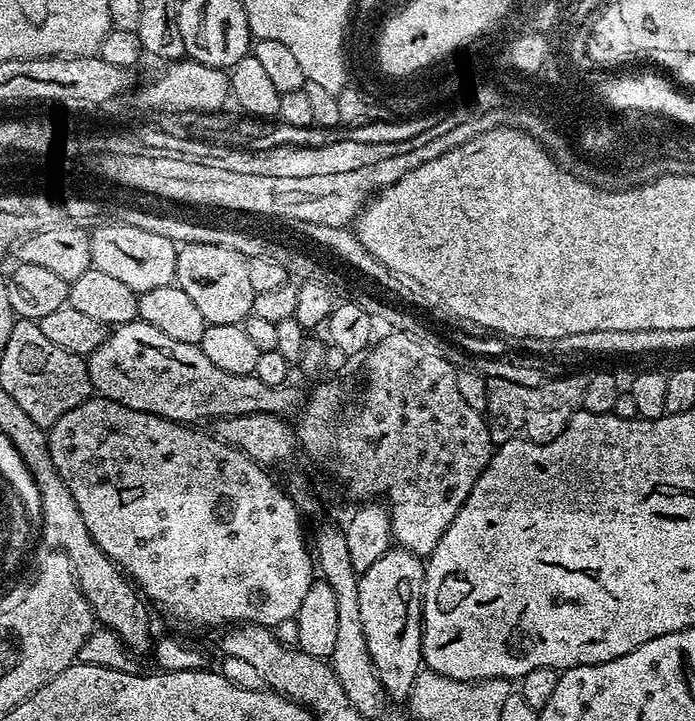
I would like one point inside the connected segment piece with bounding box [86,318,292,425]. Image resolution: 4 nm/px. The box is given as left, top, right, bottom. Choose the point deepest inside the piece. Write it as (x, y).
(137, 366)

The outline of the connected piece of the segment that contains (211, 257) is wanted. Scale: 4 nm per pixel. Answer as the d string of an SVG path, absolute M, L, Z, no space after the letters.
M185 244L177 251L176 254L176 279L175 283L182 289L186 290L186 295L194 301L194 306L198 306L199 312L202 314L202 318L208 321L209 324L243 324L249 316L252 315L252 303L256 297L256 291L254 286L250 286L248 277L248 271L246 266L248 265L248 257L238 254L238 250L226 250L226 246L206 246L205 244Z

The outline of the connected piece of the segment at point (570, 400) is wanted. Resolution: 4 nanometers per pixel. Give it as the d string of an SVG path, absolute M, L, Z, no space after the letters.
M564 376L561 380L548 380L535 384L519 384L506 378L491 378L486 386L486 406L483 415L488 421L488 433L493 445L511 440L532 440L545 444L552 440L570 422L575 412L581 411L585 377Z

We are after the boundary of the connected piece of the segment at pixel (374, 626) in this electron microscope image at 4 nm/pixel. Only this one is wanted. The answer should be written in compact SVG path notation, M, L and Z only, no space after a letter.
M393 546L388 549L386 554L382 554L382 558L378 558L378 562L374 562L374 566L370 566L370 570L359 573L360 581L358 582L358 610L362 613L362 634L366 634L366 647L370 649L370 662L374 662L374 670L378 674L378 682L382 682L385 697L389 701L400 700L407 701L408 695L412 693L414 682L418 678L418 674L422 671L422 630L424 629L424 565L425 561L419 556L415 556L410 550Z

